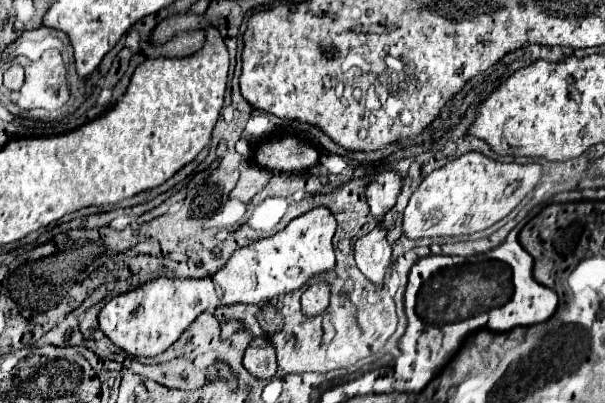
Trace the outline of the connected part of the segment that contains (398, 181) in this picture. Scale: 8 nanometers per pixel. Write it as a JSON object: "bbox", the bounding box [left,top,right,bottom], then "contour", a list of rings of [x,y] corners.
{"bbox":[366,170,402,218],"contour":[[[384,170],[376,176],[376,180],[370,180],[366,184],[366,198],[372,216],[380,218],[384,216],[394,204],[396,196],[402,190],[402,174],[394,170]]]}

